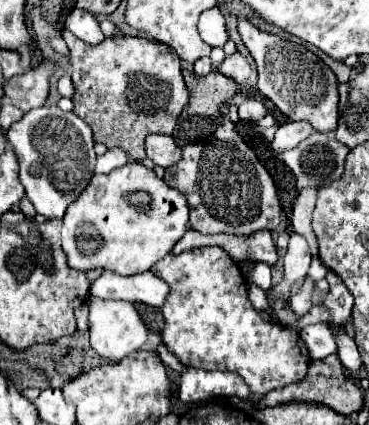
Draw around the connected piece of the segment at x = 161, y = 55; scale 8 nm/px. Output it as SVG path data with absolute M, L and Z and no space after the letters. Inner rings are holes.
M66 29L62 37L70 49L72 81L76 87L72 111L90 125L94 141L104 143L108 149L122 147L134 161L146 159L144 139L152 133L172 135L182 107L188 103L178 55L164 43L128 35L104 39L98 47L82 43ZM134 79L138 87L130 89Z

